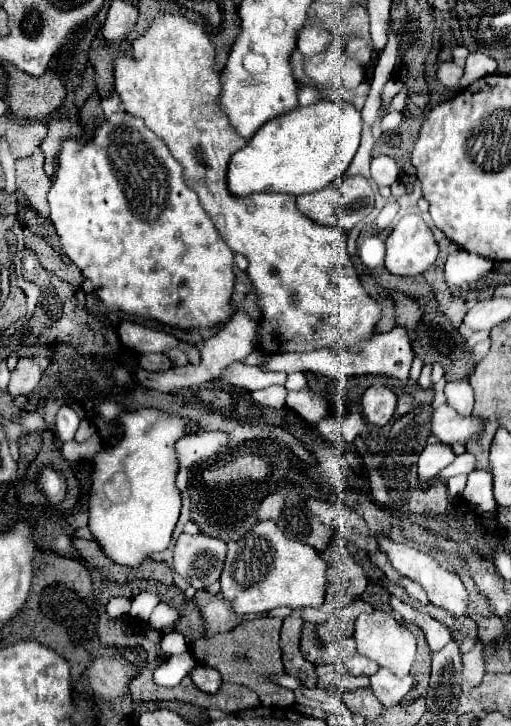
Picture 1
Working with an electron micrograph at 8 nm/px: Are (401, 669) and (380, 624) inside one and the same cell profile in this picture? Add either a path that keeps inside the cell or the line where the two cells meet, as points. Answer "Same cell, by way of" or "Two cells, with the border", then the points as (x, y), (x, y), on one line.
Same cell, by way of (398, 645)

